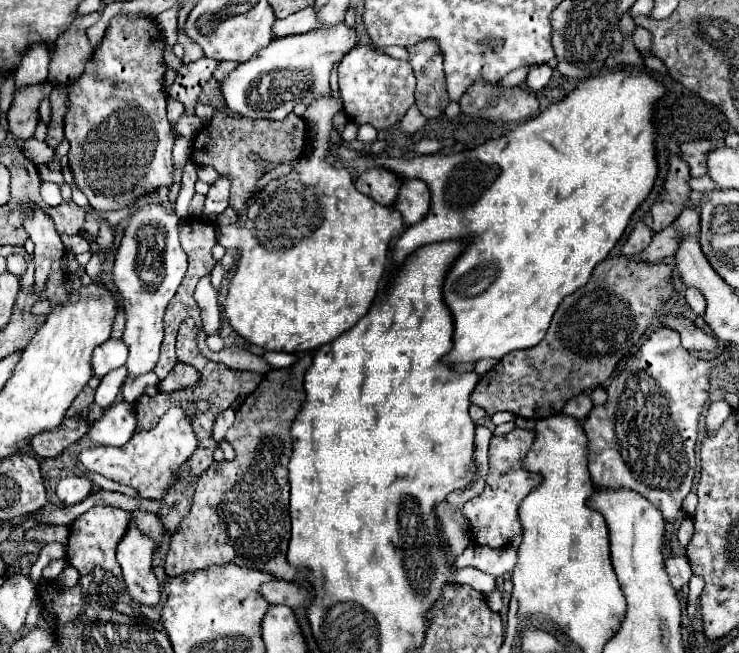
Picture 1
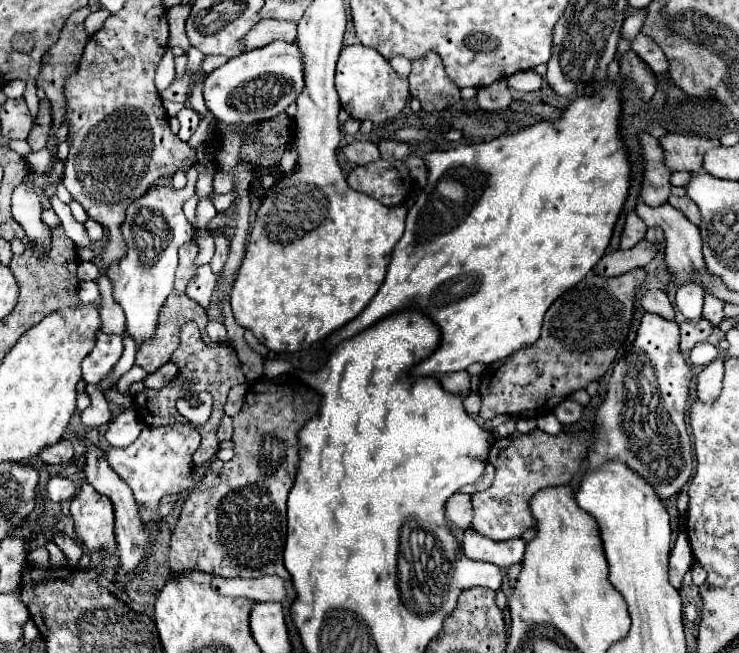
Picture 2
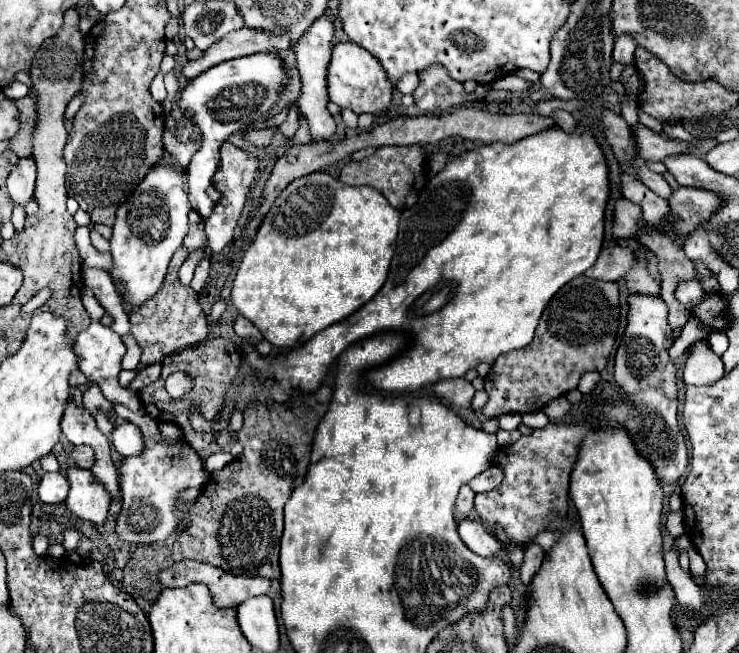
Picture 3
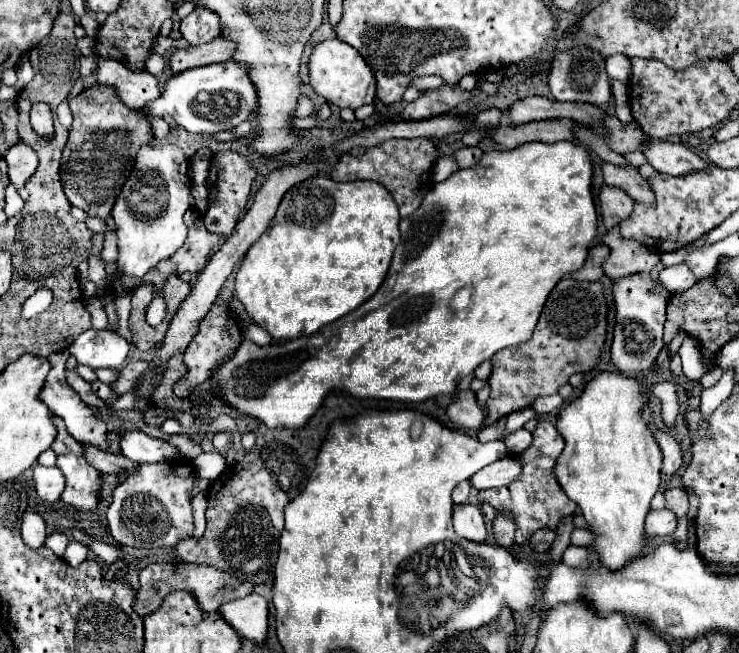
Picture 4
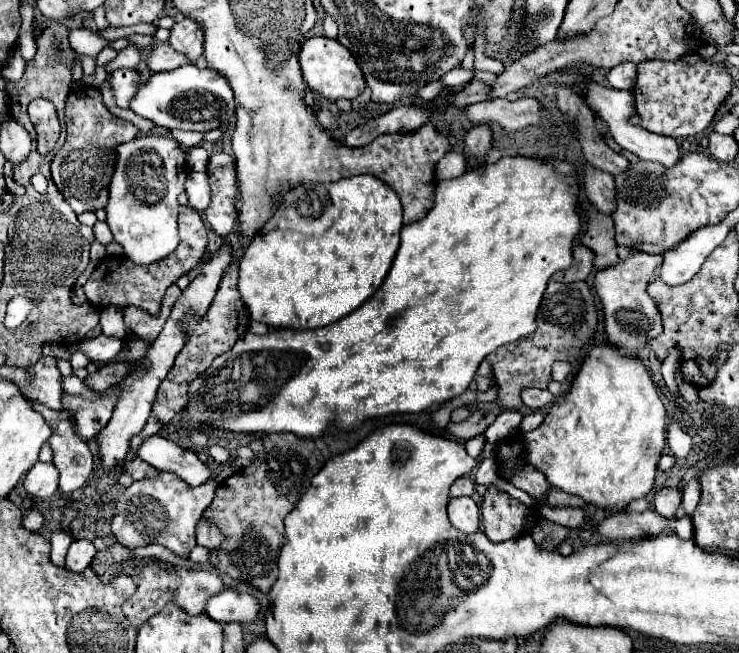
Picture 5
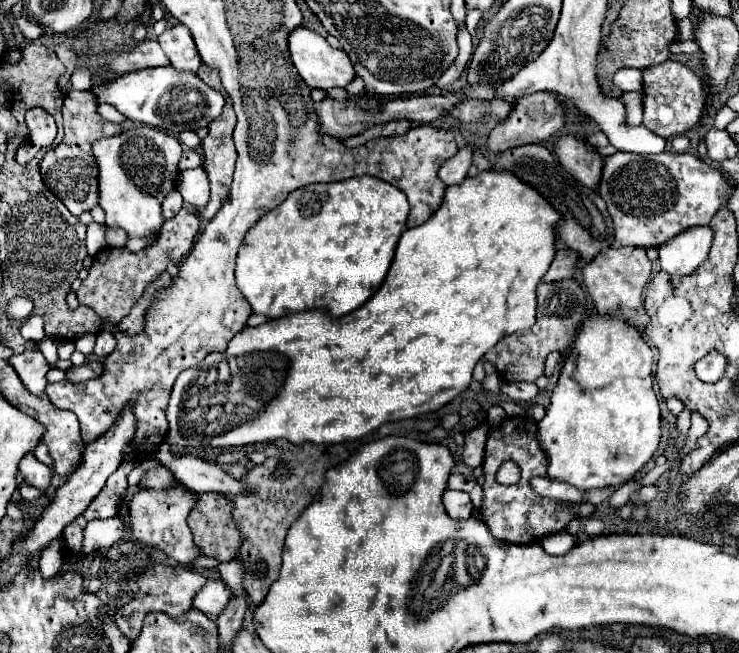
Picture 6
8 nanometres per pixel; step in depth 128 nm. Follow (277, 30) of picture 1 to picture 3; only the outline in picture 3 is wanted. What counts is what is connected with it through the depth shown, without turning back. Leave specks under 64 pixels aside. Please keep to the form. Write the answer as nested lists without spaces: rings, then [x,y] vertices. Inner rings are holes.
[[[242,28],[236,32],[228,32],[228,36],[222,36],[216,44],[212,44],[212,48],[206,48],[198,60],[188,60],[182,68],[182,74],[188,80],[192,80],[220,62],[258,52],[278,52],[284,58],[294,56],[292,52],[288,52],[288,48],[290,48],[288,36],[272,36],[266,30],[260,32],[252,28]]]

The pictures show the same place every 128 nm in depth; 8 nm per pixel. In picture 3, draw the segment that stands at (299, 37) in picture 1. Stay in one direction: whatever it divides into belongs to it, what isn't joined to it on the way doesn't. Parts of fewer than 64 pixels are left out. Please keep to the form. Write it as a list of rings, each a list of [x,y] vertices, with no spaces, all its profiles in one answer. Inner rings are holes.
[[[252,54],[236,60],[222,62],[202,72],[198,78],[190,80],[180,92],[178,106],[186,114],[186,118],[200,128],[203,143],[192,157],[188,166],[188,184],[190,184],[190,204],[192,208],[206,220],[214,208],[214,202],[208,198],[206,188],[212,184],[212,176],[218,170],[218,150],[222,142],[254,122],[260,116],[268,116],[270,108],[278,102],[278,96],[286,84],[286,68],[284,60],[278,54]]]

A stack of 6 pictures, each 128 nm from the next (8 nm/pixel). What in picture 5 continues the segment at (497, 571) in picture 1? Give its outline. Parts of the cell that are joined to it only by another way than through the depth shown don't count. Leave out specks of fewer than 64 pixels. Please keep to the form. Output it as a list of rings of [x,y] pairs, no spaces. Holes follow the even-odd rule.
[[[450,498],[448,502],[448,516],[454,528],[472,534],[480,528],[480,508],[474,498]],[[646,510],[642,514],[626,514],[614,512],[606,520],[598,524],[598,532],[608,540],[642,540],[648,536],[658,536],[664,532],[673,532],[682,539],[694,537],[694,527],[690,517],[668,520],[656,514],[654,510]]]

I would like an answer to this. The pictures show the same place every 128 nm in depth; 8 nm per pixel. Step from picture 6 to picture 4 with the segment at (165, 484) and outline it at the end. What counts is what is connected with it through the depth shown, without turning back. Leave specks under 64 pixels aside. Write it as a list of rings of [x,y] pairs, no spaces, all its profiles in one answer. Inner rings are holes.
[[[84,446],[84,452],[86,452],[88,464],[92,464],[102,474],[120,474],[120,472],[132,474],[138,468],[132,460],[128,460],[122,454],[110,454],[92,446]]]

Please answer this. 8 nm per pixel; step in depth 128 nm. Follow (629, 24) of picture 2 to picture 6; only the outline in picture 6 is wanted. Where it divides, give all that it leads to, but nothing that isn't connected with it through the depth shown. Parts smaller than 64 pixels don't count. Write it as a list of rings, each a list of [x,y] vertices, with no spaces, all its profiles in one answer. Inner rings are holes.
[[[622,68],[614,74],[614,84],[622,90],[640,90],[642,88],[642,70],[638,68]]]

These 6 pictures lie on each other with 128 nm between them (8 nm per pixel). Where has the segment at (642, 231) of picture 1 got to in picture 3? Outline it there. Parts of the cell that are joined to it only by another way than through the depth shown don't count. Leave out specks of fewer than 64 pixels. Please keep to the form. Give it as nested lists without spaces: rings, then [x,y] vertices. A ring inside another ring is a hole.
[[[618,198],[616,206],[614,206],[614,226],[612,226],[614,240],[622,240],[622,238],[636,234],[638,232],[636,222],[640,216],[642,216],[640,206],[632,204],[626,198]]]

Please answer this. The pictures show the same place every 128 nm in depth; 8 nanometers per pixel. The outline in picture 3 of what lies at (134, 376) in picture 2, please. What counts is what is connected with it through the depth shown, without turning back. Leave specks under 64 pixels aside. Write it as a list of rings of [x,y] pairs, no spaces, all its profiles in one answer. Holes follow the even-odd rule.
[[[132,334],[122,336],[122,340],[124,340],[124,344],[128,346],[128,352],[126,352],[124,360],[122,360],[122,368],[124,368],[124,370],[136,370],[136,368],[140,366],[140,346],[138,346],[136,340],[132,338]]]

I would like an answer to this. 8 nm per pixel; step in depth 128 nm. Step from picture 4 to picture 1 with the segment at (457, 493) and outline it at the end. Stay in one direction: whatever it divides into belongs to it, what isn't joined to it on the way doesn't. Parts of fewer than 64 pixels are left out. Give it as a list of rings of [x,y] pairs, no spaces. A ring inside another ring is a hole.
[[[440,502],[436,514],[438,514],[438,520],[442,524],[442,533],[448,550],[454,556],[459,556],[464,551],[464,548],[470,544],[468,540],[472,540],[468,520],[462,514],[462,508],[456,508],[456,506],[448,504],[448,502]]]

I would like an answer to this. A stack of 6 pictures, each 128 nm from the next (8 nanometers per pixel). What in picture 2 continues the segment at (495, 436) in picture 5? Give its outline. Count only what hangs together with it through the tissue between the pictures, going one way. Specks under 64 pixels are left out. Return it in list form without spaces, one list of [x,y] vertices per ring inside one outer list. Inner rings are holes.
[[[552,414],[540,416],[540,418],[536,420],[536,424],[538,424],[540,430],[544,430],[544,432],[548,432],[548,434],[558,434],[558,432],[562,430],[562,424],[560,424]]]

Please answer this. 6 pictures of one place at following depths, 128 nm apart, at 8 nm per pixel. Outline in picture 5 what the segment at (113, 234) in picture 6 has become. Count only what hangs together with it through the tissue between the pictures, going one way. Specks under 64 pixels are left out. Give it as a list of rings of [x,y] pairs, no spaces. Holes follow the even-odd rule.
[[[96,222],[94,224],[94,234],[96,234],[96,240],[102,242],[102,244],[110,244],[112,242],[112,232],[110,232],[106,222]]]

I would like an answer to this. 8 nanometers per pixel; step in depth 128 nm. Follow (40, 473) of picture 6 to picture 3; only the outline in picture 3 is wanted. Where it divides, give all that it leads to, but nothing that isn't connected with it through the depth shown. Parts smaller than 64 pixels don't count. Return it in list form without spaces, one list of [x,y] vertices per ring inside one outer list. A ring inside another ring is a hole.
[[[46,472],[38,484],[38,496],[46,504],[60,504],[68,496],[68,480],[62,472]]]

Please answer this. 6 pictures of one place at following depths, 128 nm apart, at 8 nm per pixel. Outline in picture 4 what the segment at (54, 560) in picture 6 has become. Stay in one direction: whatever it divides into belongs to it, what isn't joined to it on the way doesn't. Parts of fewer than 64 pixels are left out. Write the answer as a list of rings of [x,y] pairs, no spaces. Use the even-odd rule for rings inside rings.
[[[54,532],[54,534],[50,534],[50,536],[46,538],[46,546],[48,546],[58,558],[64,556],[66,544],[68,544],[68,538],[66,538],[66,534],[62,534],[62,532]]]

